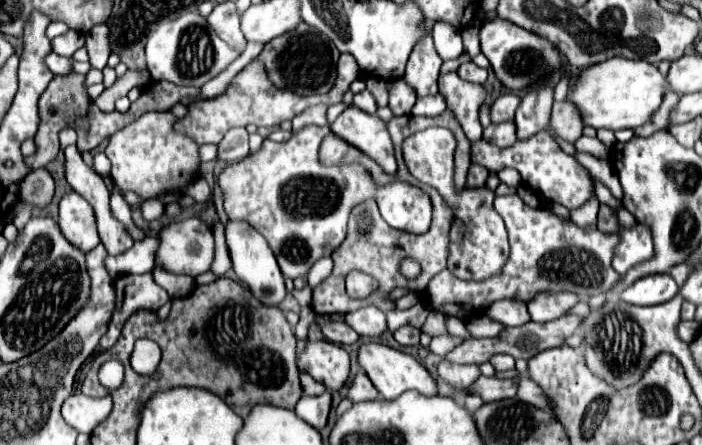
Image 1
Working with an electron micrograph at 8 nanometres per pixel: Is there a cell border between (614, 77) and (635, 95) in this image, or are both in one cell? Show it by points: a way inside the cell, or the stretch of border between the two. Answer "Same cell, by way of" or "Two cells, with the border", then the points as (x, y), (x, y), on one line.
Same cell, by way of (624, 89)

